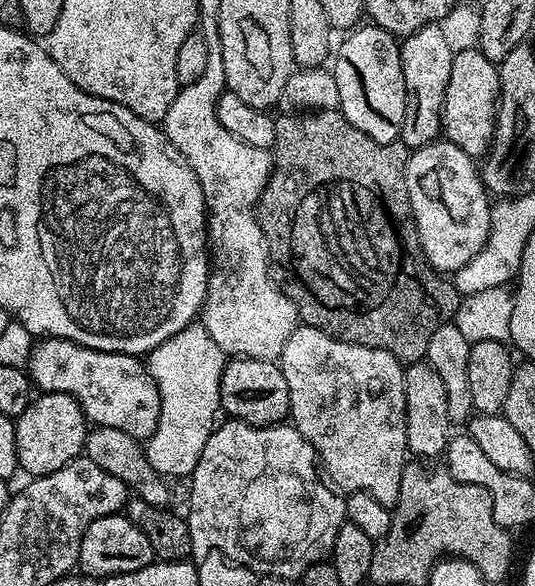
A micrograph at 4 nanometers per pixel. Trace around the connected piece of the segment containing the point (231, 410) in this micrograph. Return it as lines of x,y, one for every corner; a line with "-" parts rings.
229,358
224,365
224,375
220,378
220,405
223,414
228,414
225,416
241,423
249,423
255,427
283,424
290,415
290,389
286,385
286,377
279,362
266,359

